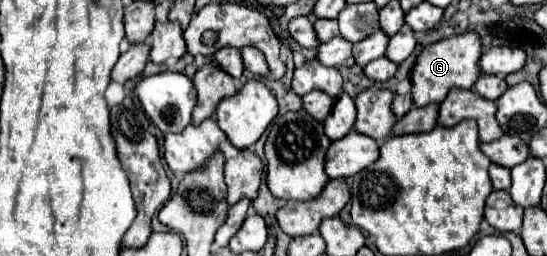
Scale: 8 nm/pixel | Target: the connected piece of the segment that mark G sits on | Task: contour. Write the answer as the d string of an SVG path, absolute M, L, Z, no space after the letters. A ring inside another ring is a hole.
M474 32L452 36L452 38L426 46L422 54L418 56L412 68L412 76L410 76L414 104L426 106L430 102L442 102L452 86L466 88L466 90L472 88L472 84L480 76L480 66L478 66L480 54L482 54L482 44L480 44L478 34Z

